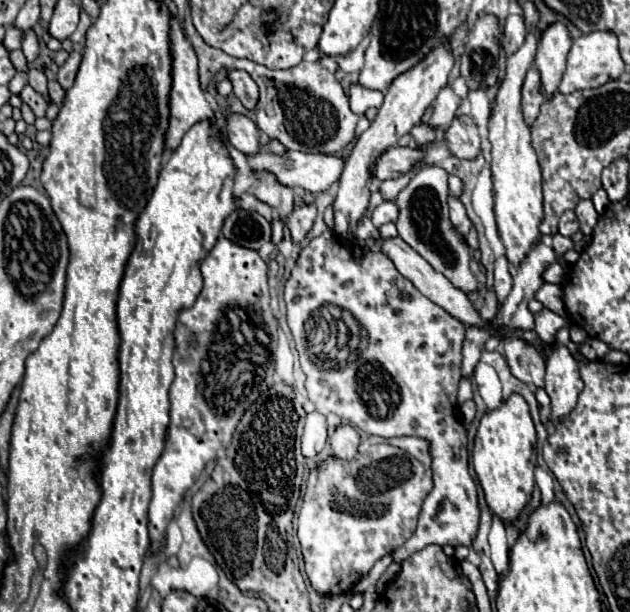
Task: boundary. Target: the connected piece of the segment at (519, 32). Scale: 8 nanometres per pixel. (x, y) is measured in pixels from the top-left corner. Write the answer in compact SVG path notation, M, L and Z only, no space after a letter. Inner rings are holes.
M507 16L503 42L501 42L503 52L505 54L513 54L523 44L525 36L527 36L527 28L523 26L523 18L521 16Z

